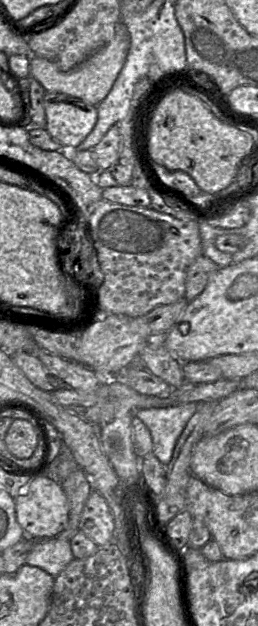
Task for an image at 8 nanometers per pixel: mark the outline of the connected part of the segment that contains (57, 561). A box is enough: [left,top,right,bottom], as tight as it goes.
[25,537,73,578]

